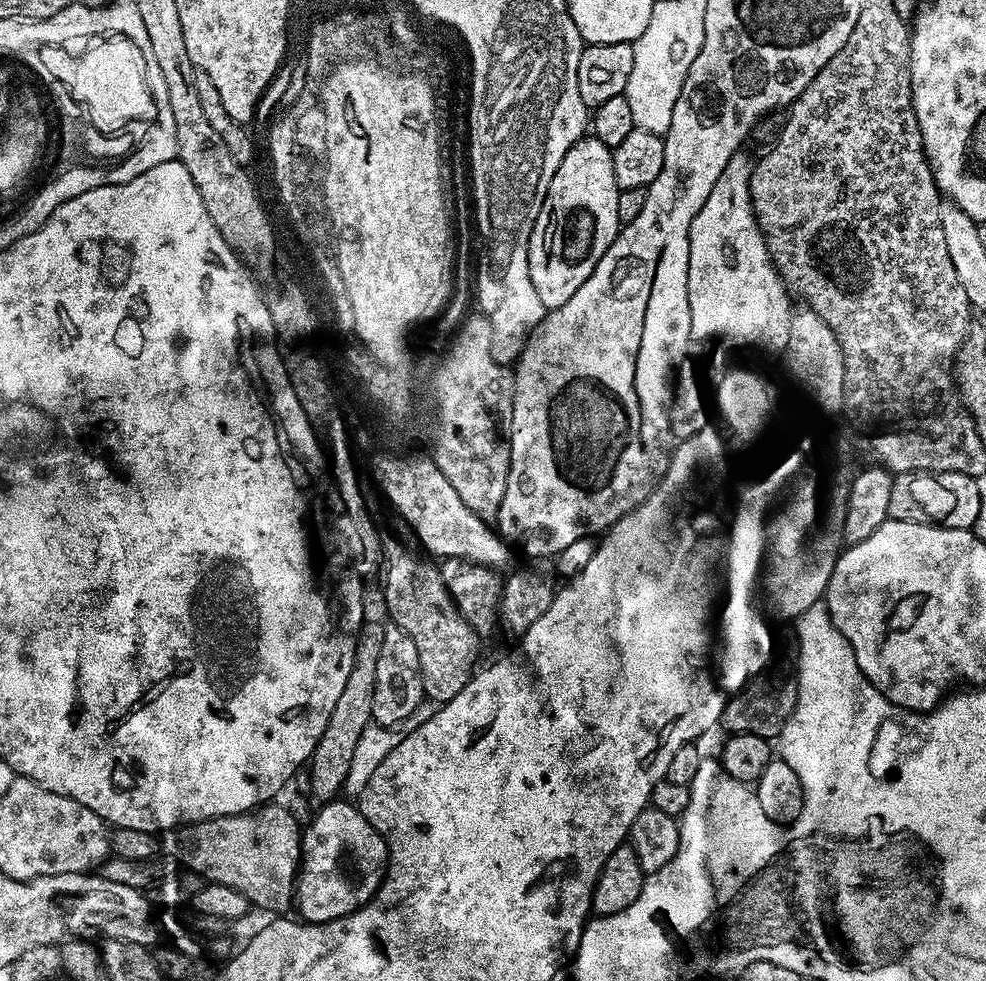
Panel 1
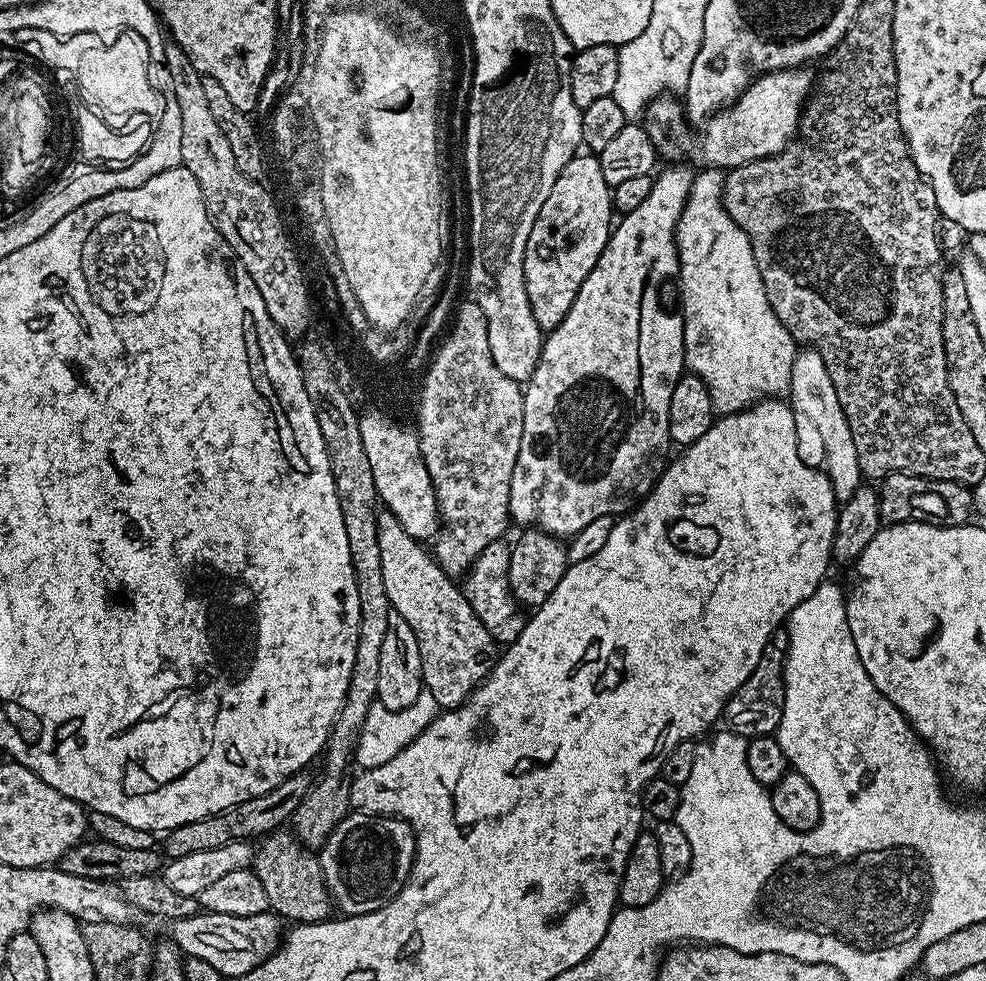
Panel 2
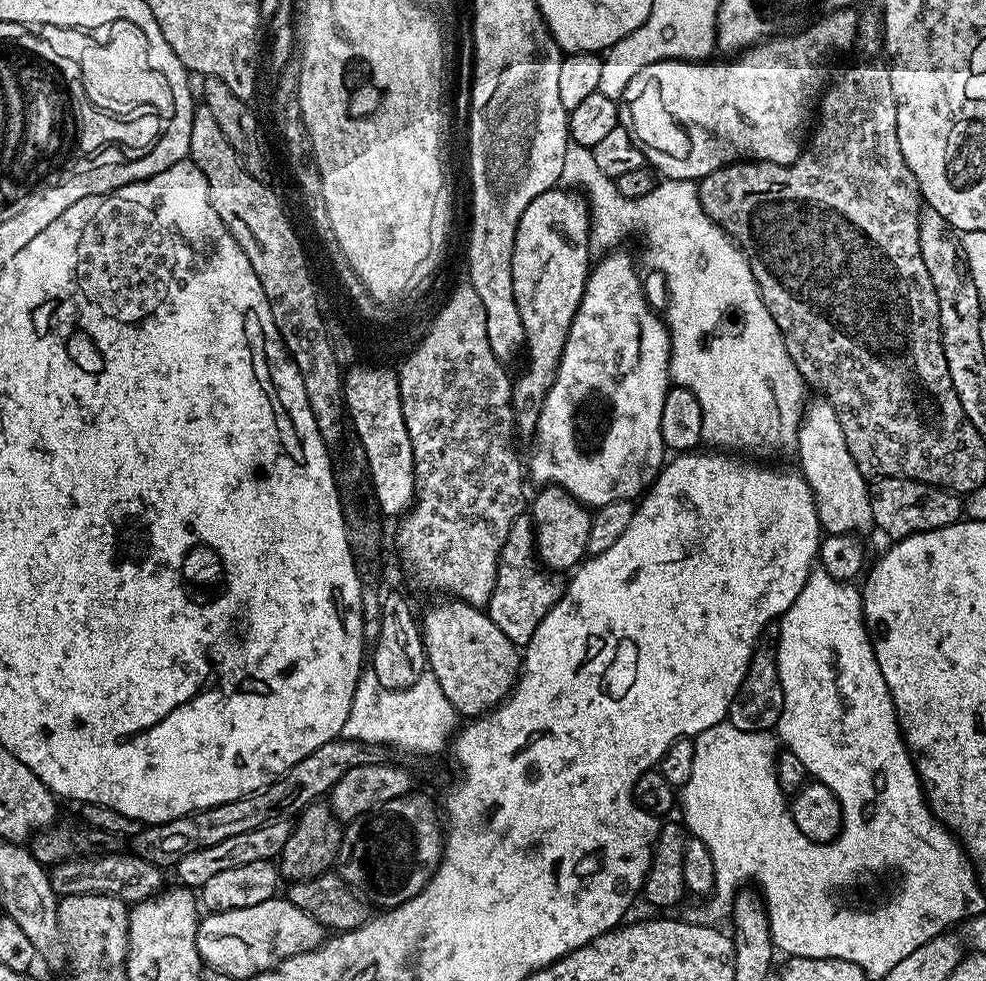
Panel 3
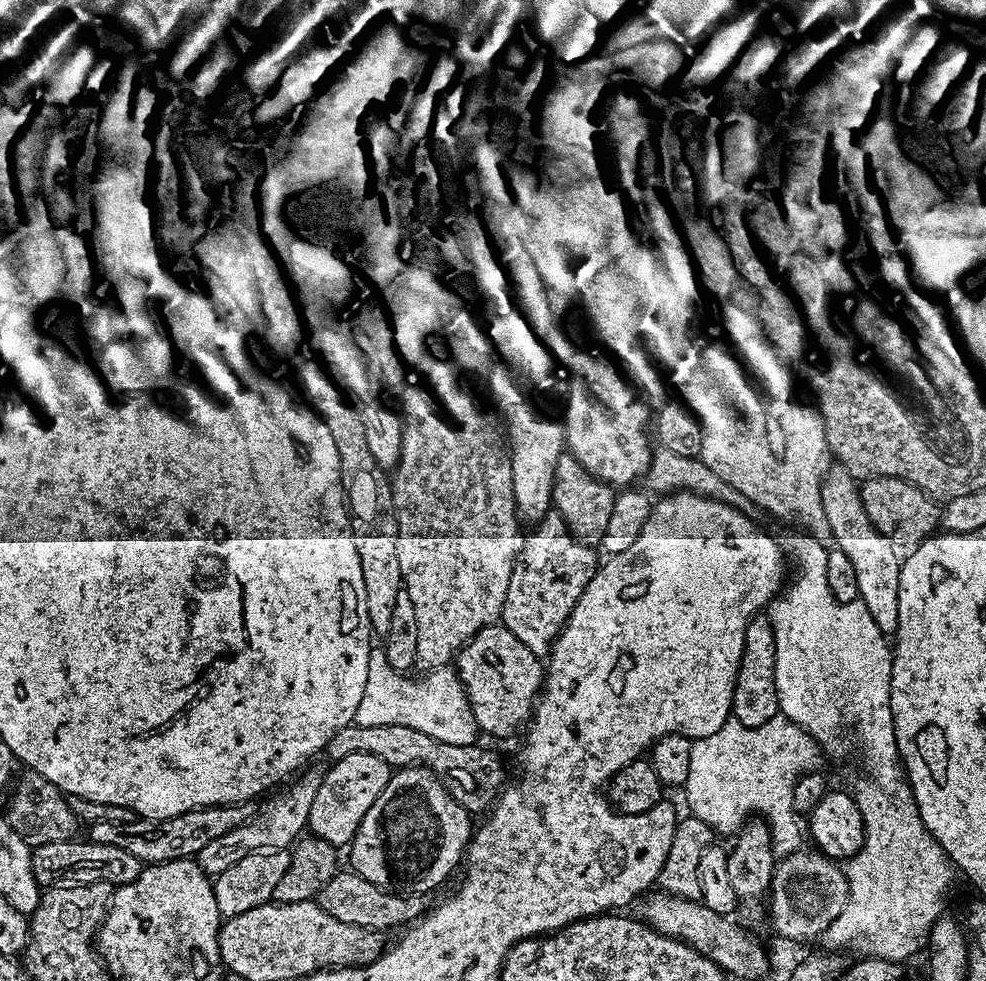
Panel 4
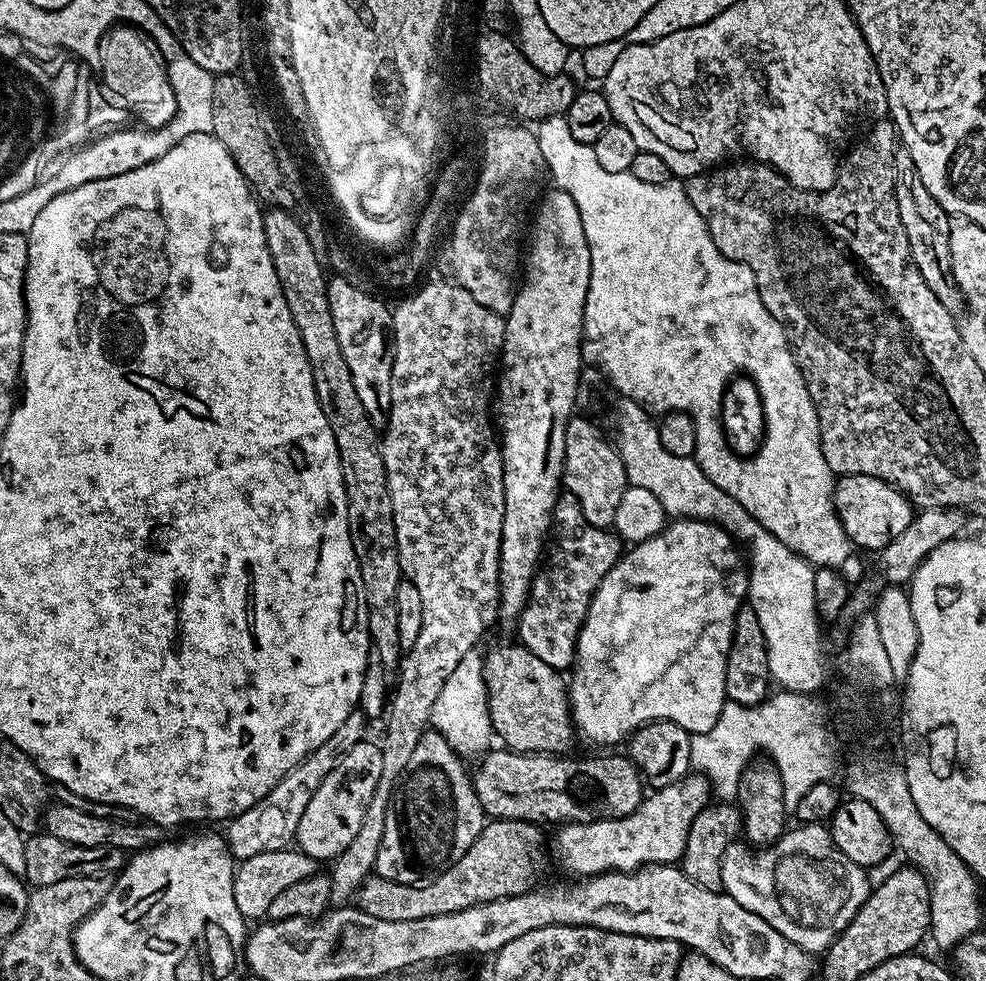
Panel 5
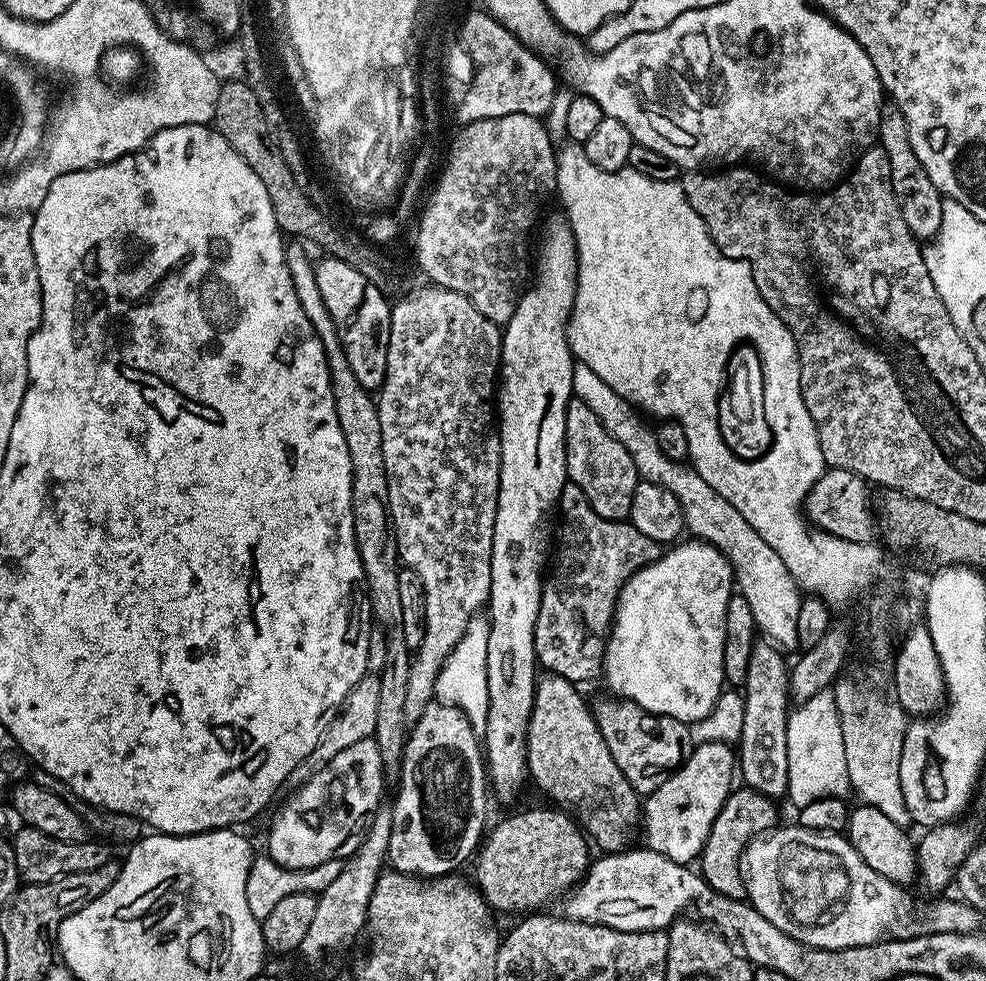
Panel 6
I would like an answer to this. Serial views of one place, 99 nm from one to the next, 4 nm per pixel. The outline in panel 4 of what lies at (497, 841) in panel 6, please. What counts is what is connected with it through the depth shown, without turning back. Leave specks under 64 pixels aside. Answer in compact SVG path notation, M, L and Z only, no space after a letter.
M340 870L334 878L330 878L330 882L326 882L326 886L322 886L315 902L331 917L338 918L341 922L384 934L387 933L387 928L403 929L419 920L430 908L430 904L424 900L427 899L420 894L388 892L384 888L374 886L374 882L366 882L366 878L362 878L354 871Z

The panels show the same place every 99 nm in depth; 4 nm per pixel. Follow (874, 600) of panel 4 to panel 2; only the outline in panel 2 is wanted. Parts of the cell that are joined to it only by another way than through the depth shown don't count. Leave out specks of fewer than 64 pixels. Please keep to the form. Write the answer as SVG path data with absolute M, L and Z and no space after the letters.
M811 350L797 351L788 392L793 409L812 423L812 428L824 447L822 468L828 473L837 501L850 499L862 487L858 449L854 446L854 434L850 434L850 422L846 422L842 402L838 402L838 390L834 390L834 382L830 382L830 370L826 370L826 362L822 362L822 354Z

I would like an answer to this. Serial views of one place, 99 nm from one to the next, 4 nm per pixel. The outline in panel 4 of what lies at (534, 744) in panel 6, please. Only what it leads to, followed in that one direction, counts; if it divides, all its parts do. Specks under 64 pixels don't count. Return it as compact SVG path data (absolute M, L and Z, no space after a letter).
M503 623L488 624L456 653L454 667L468 693L470 710L481 733L512 736L519 724L531 721L537 699L544 686L545 665Z

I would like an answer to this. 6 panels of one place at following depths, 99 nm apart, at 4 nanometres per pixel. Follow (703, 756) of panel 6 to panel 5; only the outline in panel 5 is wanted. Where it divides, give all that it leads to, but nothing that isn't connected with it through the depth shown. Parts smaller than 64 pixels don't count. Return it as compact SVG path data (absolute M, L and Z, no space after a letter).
M692 772L670 786L651 791L638 810L626 818L595 820L589 824L565 823L556 836L560 864L576 878L598 876L602 872L635 872L638 866L645 864L672 864L672 856L683 857L690 826L708 806L711 796L707 778Z

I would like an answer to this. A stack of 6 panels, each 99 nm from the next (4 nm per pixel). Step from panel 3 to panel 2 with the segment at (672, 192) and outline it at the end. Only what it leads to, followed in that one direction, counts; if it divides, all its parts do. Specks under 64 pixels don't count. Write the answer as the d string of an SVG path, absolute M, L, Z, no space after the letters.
M716 170L711 175L712 184L693 183L692 192L688 195L688 201L682 210L680 221L676 227L676 249L680 252L678 281L680 280L680 300L684 303L684 308L682 307L684 317L684 363L695 375L702 378L702 382L706 382L706 386L710 390L713 413L720 416L729 416L735 412L741 412L744 408L754 405L760 400L780 398L788 392L790 374L794 366L798 345L786 330L786 326L782 326L782 322L776 317L770 302L766 298L766 290L762 286L762 274L758 274L758 262L754 262L754 250L750 238L740 229L738 222L734 222L734 218L728 216L728 211L724 208L725 173Z

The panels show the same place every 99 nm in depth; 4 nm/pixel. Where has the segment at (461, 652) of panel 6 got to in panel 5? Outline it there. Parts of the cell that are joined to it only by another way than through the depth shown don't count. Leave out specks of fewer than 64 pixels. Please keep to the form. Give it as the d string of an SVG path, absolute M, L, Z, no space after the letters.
M473 650L465 654L462 662L446 678L446 686L442 686L442 694L438 694L438 702L434 702L431 727L450 742L450 746L462 758L479 758L489 751L494 744L494 733L488 709L488 688L484 684L484 656Z

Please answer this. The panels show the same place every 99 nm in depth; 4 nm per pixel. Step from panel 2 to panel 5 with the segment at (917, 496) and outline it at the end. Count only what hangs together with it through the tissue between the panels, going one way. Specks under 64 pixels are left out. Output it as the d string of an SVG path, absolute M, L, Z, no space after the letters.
M866 474L839 477L835 481L830 503L853 545L857 549L869 548L872 554L879 553L891 540L898 538L898 534L910 526L914 515L914 505L903 492L882 478Z

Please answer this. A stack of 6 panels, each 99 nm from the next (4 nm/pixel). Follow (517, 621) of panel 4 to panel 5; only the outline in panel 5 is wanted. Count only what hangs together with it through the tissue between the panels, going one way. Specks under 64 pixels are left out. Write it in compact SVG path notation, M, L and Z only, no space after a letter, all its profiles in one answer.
M561 491L552 508L546 559L536 570L528 601L518 621L519 643L538 654L546 666L557 670L571 669L576 658L576 639L592 596L598 590L602 578L606 578L608 571L620 561L621 555L622 541L615 531L590 526L574 494Z

